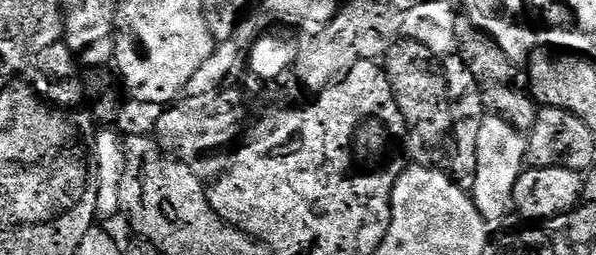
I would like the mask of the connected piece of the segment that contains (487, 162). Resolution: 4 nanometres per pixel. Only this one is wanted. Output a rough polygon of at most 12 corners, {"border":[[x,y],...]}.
{"border":[[486,114],[473,204],[494,225],[513,207],[527,139]]}

